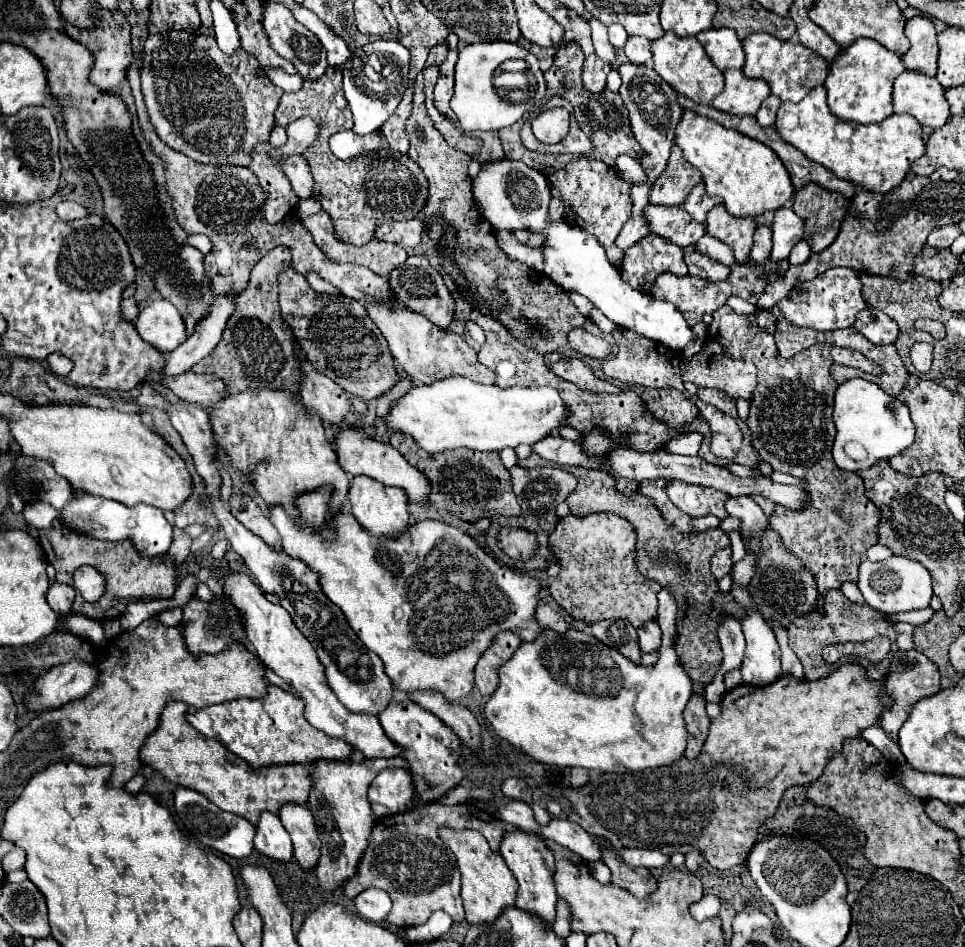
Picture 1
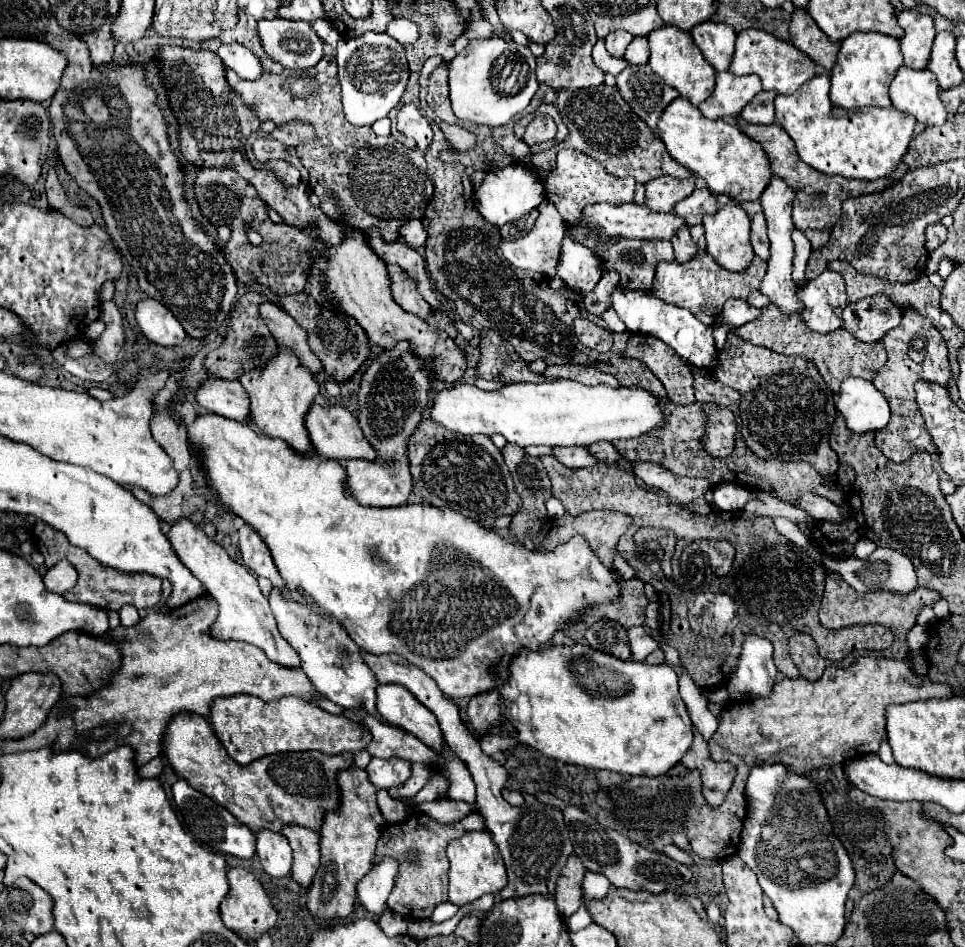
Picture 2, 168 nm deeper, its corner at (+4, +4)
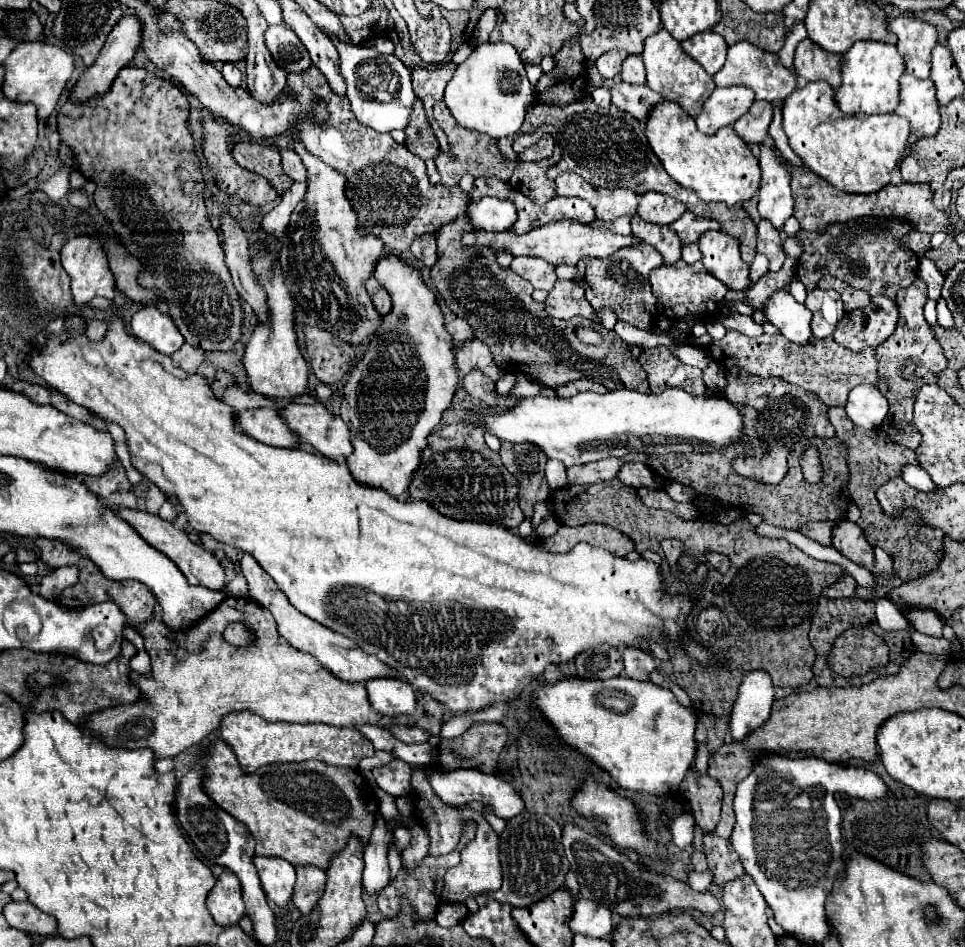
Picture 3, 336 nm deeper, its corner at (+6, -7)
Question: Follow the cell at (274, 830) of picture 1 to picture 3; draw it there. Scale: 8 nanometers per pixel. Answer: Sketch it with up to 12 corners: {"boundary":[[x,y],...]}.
{"boundary":[[254,857],[262,889],[286,907],[294,865],[280,857]]}

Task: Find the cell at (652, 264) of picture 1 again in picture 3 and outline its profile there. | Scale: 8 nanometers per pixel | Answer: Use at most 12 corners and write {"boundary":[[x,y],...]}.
{"boundary":[[640,243],[582,259],[574,281],[594,309],[650,331],[648,273],[664,265]]}

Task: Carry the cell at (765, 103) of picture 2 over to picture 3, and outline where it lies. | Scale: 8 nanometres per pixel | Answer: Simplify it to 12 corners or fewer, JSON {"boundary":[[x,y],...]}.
{"boundary":[[754,101],[734,123],[746,143],[764,143],[772,103]]}

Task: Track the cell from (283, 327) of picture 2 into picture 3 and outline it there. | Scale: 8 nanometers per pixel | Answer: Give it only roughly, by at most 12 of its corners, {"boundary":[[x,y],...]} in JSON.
{"boundary":[[224,219],[226,267],[238,295],[260,323],[268,323],[268,297],[252,269],[246,233]]}

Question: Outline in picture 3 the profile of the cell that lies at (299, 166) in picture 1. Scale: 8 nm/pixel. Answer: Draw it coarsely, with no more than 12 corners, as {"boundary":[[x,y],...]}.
{"boundary":[[282,151],[282,169],[306,181],[306,167],[294,151]]}

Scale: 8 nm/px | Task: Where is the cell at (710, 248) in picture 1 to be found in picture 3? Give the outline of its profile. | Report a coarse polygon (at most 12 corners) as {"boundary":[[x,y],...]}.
{"boundary":[[698,243],[682,249],[686,263],[696,263],[702,259]]}

